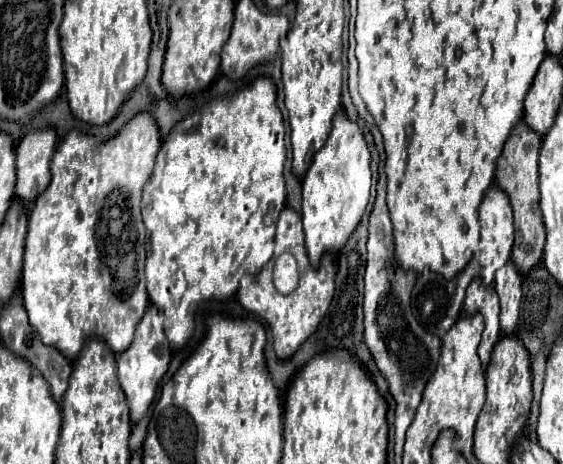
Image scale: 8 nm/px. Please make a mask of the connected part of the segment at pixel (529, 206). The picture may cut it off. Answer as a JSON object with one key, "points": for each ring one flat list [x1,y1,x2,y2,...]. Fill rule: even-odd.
{"points":[[519,122,513,128,509,140,505,142,503,154,495,170,495,184,499,186,499,190,505,190,515,214,515,244,513,244,511,260,515,262,519,274,529,274,529,270,533,270,541,262,541,254,545,246,545,226,541,222,543,218,539,210,539,186,537,186,539,148,541,148,541,136,533,132,525,122]]}

